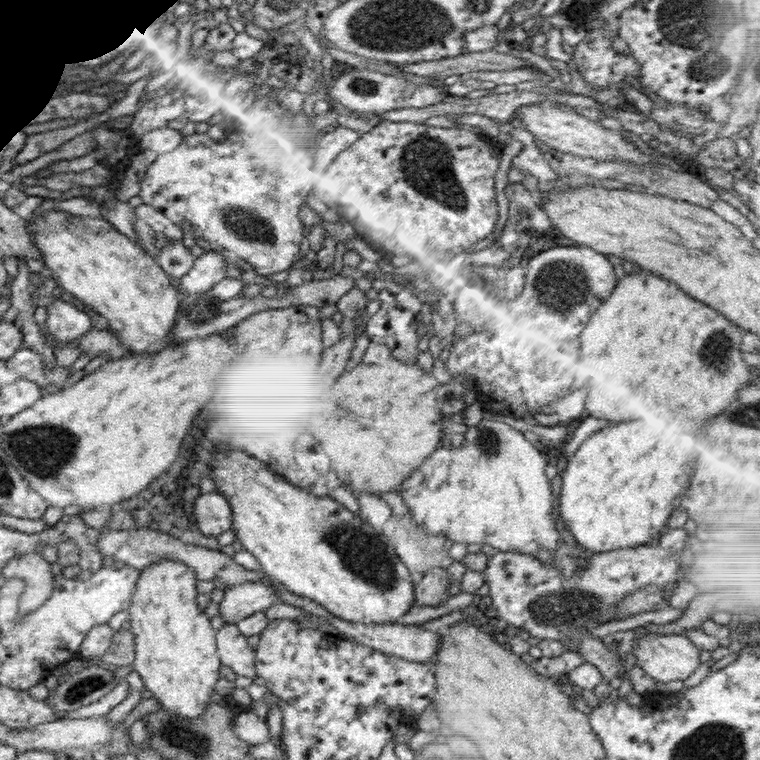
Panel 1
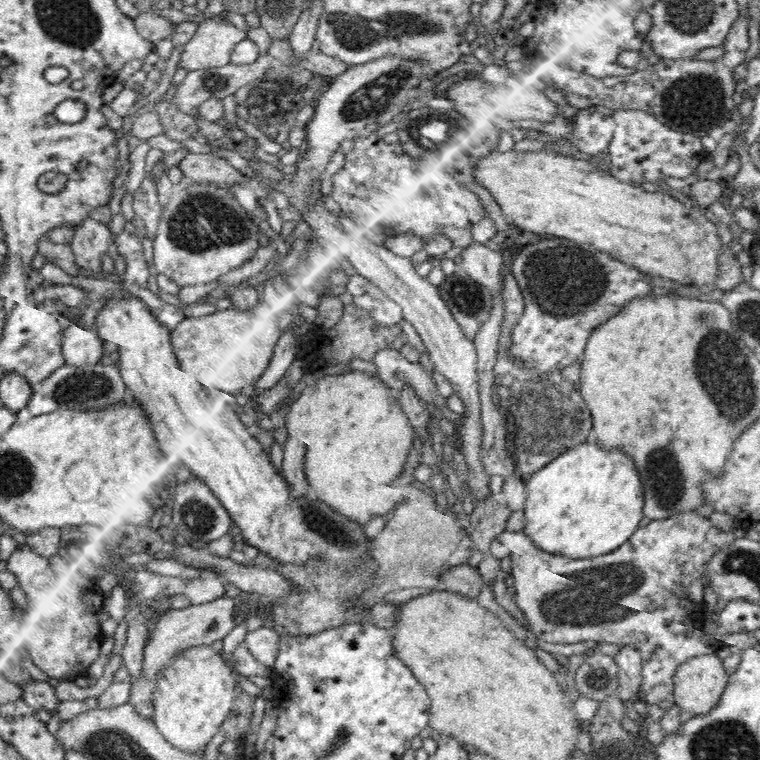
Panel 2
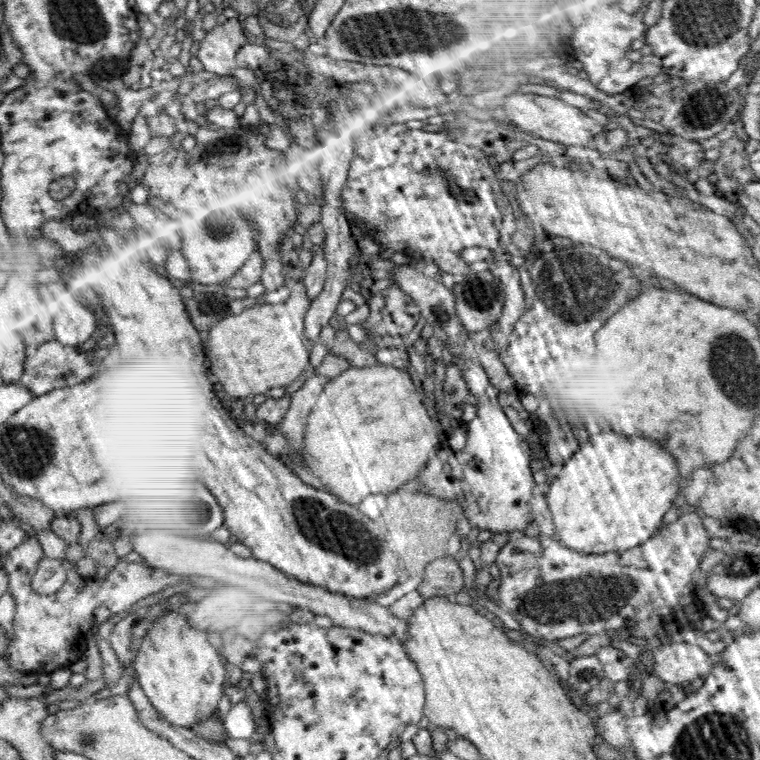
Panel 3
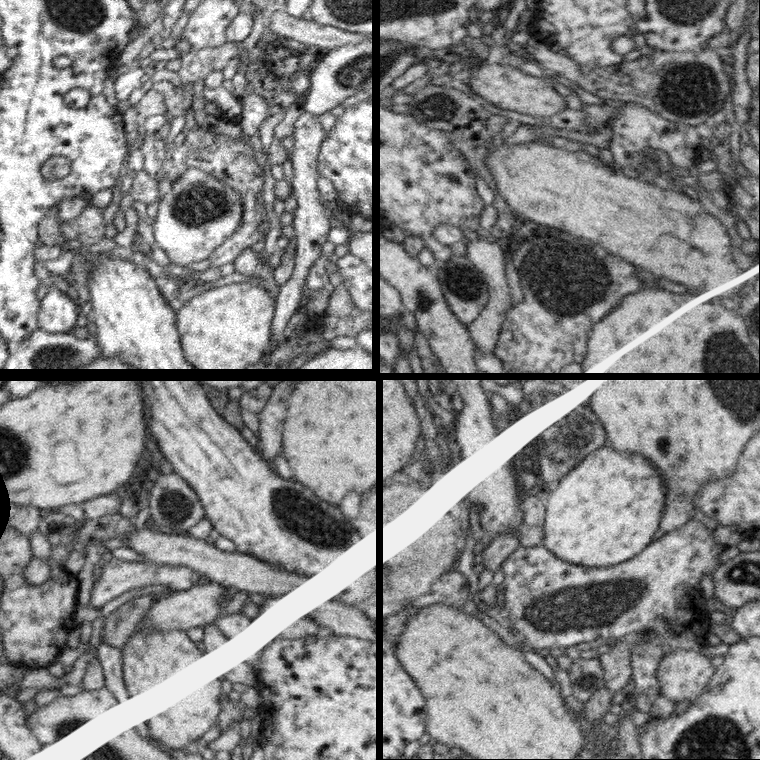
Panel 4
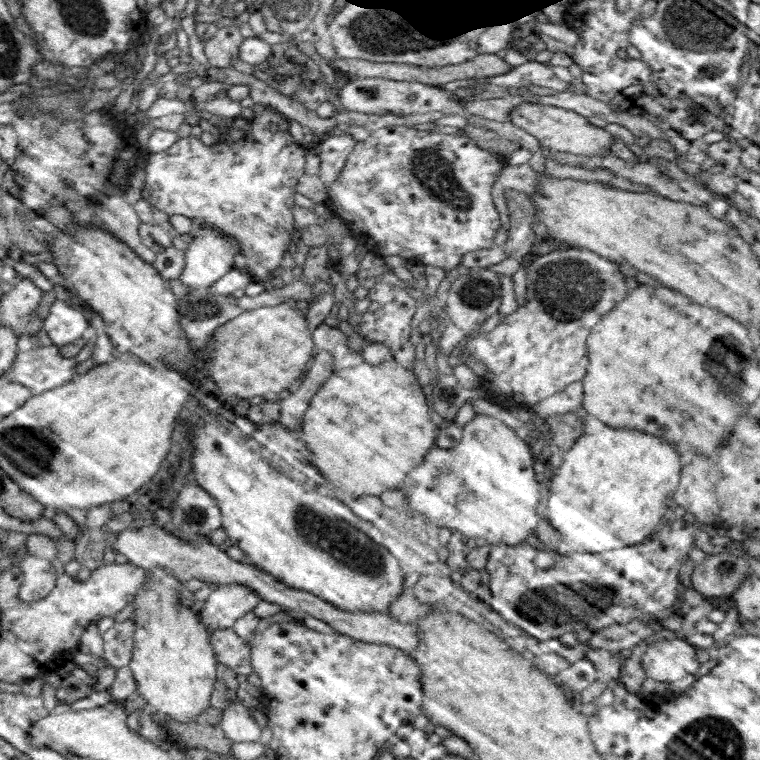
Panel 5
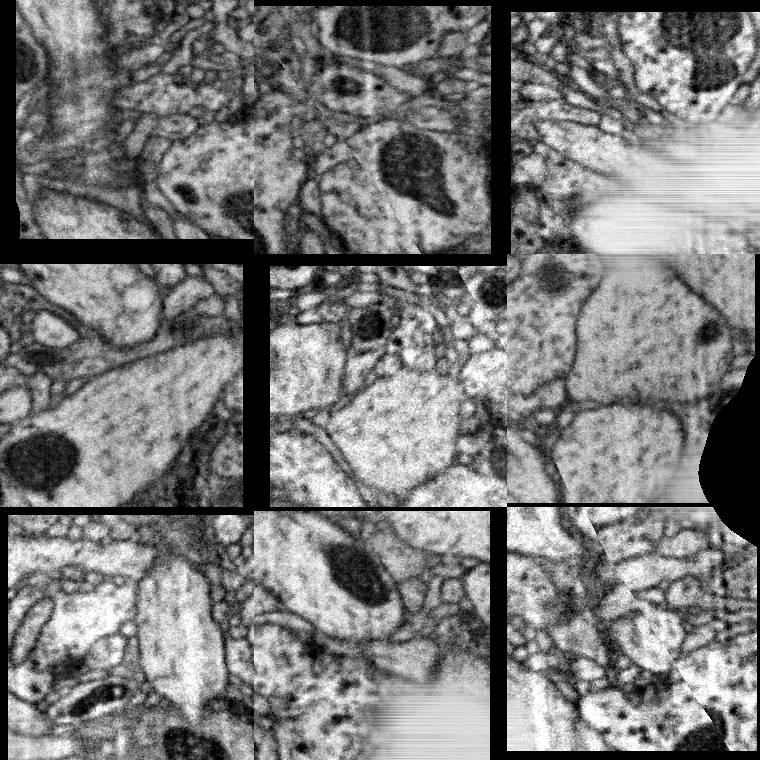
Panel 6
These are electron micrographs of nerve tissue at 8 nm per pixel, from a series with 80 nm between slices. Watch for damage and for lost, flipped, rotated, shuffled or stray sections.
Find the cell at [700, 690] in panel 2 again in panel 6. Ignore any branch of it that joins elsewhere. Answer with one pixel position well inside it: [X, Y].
[653, 644]

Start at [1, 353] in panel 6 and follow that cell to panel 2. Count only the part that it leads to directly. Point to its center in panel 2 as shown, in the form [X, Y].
[14, 391]

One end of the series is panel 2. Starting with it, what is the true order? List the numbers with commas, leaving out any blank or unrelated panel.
2, 4, 3, 5, 1, 6

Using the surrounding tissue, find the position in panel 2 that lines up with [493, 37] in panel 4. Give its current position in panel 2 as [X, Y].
[491, 60]

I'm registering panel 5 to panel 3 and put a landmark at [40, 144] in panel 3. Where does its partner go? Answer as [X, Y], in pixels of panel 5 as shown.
[46, 141]

